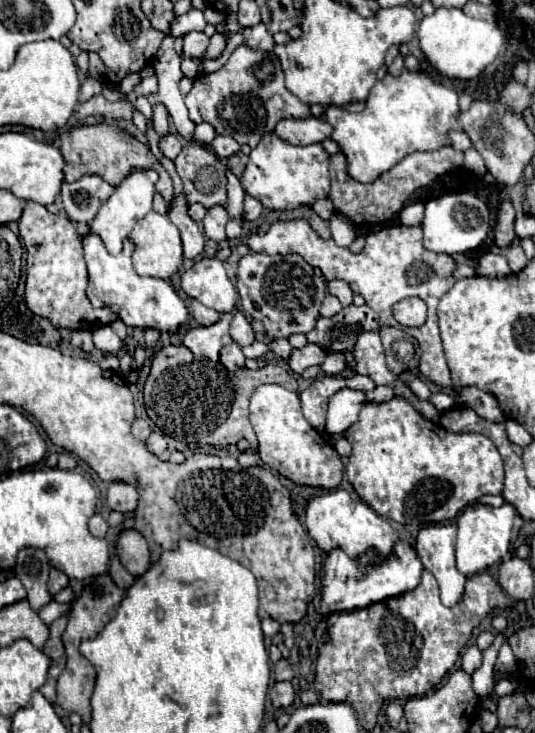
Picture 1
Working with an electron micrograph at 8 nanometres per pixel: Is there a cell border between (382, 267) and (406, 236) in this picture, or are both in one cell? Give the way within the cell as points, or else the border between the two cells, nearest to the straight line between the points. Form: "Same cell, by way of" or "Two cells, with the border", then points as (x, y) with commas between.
Same cell, by way of (405, 258)

